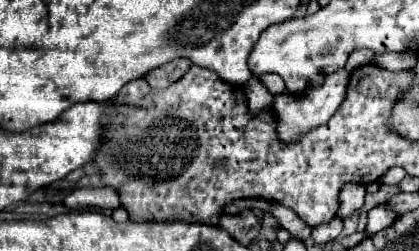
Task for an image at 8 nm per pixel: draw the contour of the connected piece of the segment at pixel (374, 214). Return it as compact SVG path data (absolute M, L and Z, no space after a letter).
M385 205L373 207L373 209L369 211L369 223L367 223L367 229L365 229L367 235L375 235L375 233L379 233L381 229L393 225L395 217L397 217L395 211L391 211L391 209L385 207Z

